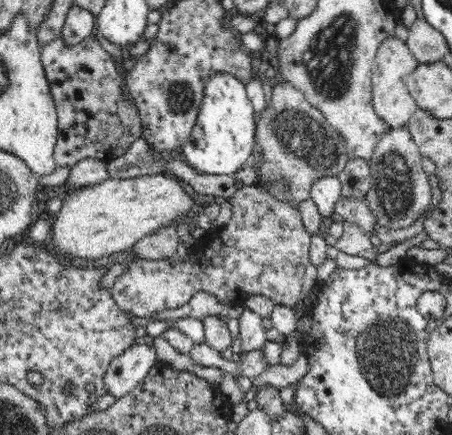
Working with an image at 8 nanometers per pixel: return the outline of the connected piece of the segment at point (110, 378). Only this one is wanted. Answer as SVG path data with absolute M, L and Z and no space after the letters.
M134 344L126 352L112 359L103 382L105 394L118 400L132 392L142 383L154 364L157 364L156 352L148 344Z

